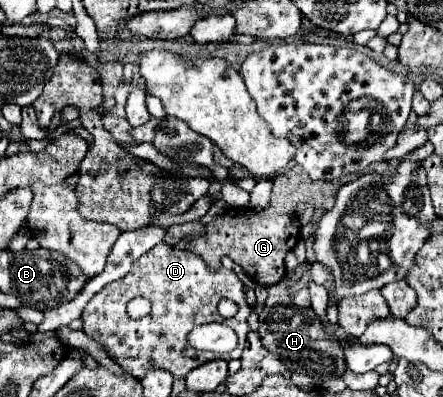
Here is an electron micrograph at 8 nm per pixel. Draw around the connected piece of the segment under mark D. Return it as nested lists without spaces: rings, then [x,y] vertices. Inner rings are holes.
[[[161,242],[143,256],[139,256],[121,280],[111,282],[101,292],[97,292],[83,308],[81,320],[83,332],[89,338],[97,340],[99,346],[107,352],[107,356],[115,360],[133,378],[141,380],[149,370],[155,368],[167,370],[175,378],[185,378],[191,370],[215,358],[213,352],[199,352],[191,348],[187,344],[187,332],[199,324],[221,322],[233,328],[239,338],[237,348],[231,354],[225,354],[223,360],[241,358],[249,332],[247,316],[251,314],[251,310],[253,308],[245,302],[243,284],[235,272],[225,272],[223,268],[213,272],[199,256],[191,254],[189,250],[177,250]],[[137,296],[149,298],[153,310],[151,314],[133,320],[127,314],[127,302]],[[221,298],[231,298],[239,306],[239,312],[233,318],[219,316],[217,304]]]

